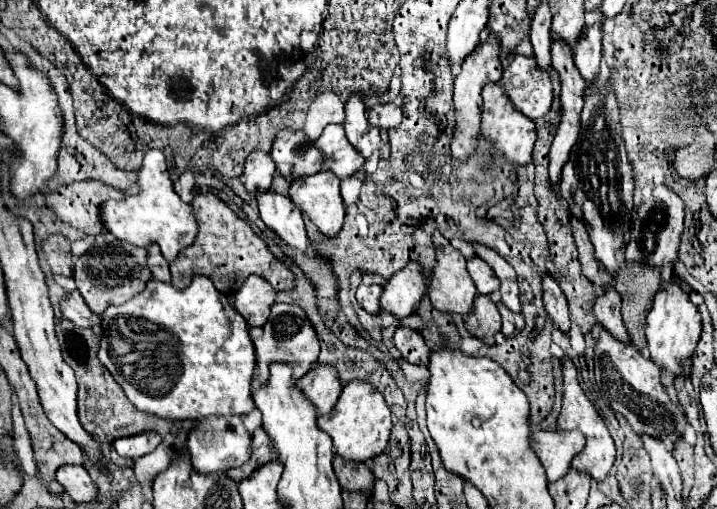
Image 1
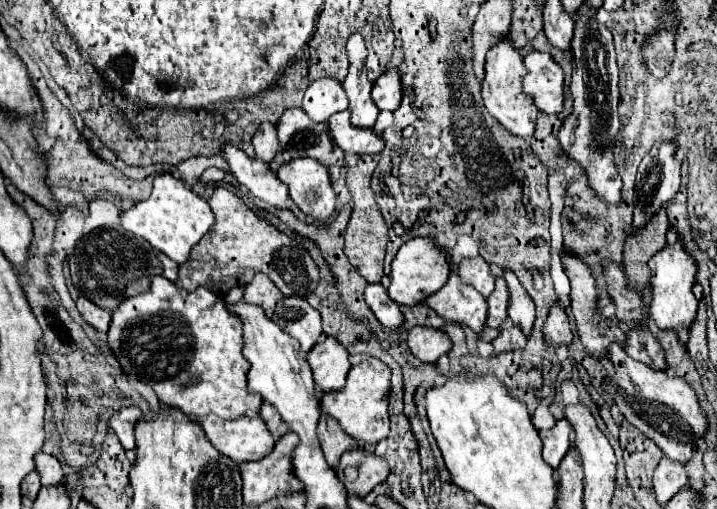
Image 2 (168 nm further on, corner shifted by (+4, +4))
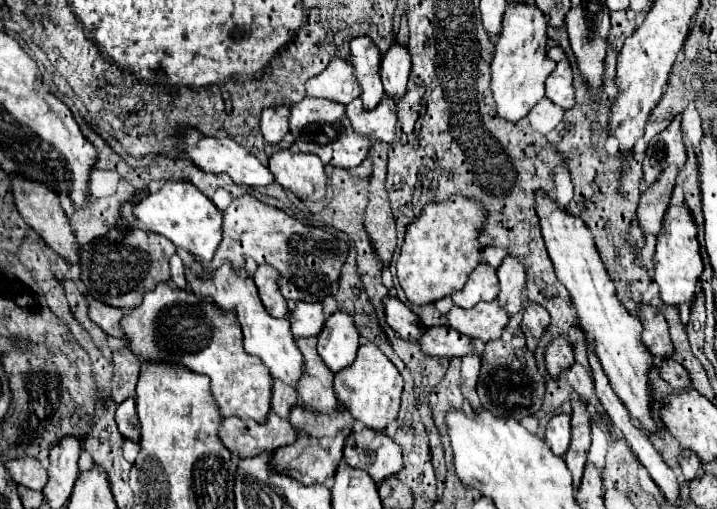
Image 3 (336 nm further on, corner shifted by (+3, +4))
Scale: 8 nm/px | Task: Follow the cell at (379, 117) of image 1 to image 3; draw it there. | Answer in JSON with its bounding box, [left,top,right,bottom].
[382,42,412,100]

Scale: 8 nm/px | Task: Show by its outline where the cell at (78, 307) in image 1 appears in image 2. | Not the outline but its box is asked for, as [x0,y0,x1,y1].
[77,296,111,332]

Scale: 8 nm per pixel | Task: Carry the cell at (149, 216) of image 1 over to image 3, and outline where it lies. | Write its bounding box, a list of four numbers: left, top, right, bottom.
[136,182,222,262]

